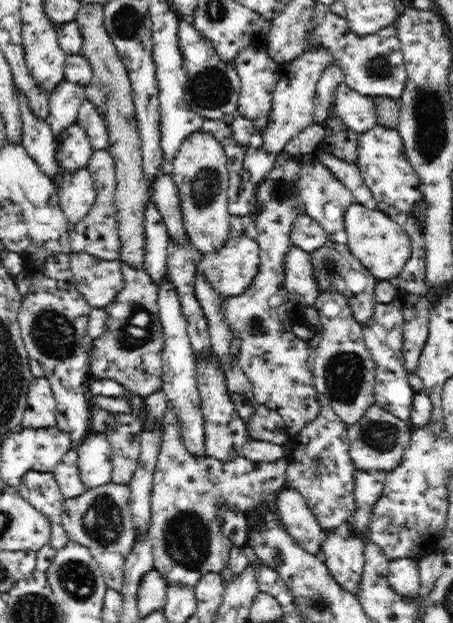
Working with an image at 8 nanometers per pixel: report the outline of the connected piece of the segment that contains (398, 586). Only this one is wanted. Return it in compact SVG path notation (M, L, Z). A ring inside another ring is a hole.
M409 558L390 560L387 582L397 593L405 597L415 597L420 593L418 562Z

